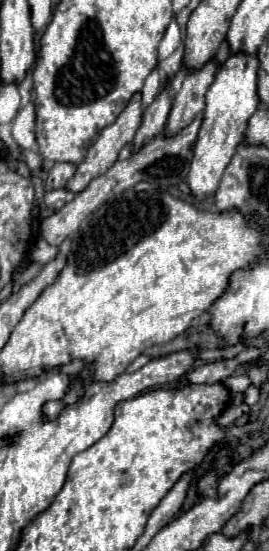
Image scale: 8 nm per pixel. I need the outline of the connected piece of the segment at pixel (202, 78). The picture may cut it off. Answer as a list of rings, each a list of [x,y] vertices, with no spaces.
[[[212,60],[202,70],[190,72],[184,78],[182,90],[178,92],[172,104],[172,110],[166,122],[166,130],[164,130],[166,136],[174,136],[180,130],[184,130],[194,120],[194,116],[204,110],[204,96],[210,84],[214,82],[214,70],[216,70],[216,64]]]

